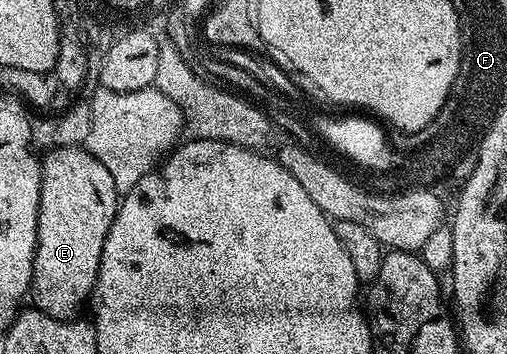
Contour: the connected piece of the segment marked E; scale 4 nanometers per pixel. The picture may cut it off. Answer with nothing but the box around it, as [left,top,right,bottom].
[30,146,121,320]

